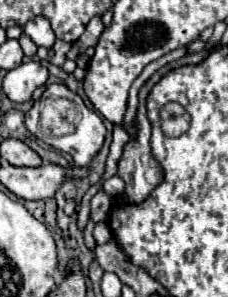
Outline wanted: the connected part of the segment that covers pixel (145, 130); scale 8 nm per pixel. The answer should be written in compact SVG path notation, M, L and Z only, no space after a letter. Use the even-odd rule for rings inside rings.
M206 49L202 51L202 53L196 53L196 55L186 55L186 57L182 57L182 59L178 59L178 61L174 61L174 63L168 63L166 67L162 67L162 69L158 69L148 81L146 81L146 85L140 89L140 101L138 101L138 139L136 141L128 141L128 145L124 147L124 155L122 155L122 159L120 159L120 163L118 163L118 175L126 181L126 195L128 195L128 201L130 203L142 203L148 195L150 195L150 191L154 191L156 189L156 185L160 183L160 179L164 179L164 171L162 171L162 167L160 167L160 163L156 163L156 159L152 159L152 147L150 147L150 135L152 135L152 125L150 125L150 121L148 121L148 117L146 117L146 99L148 99L148 95L150 95L150 91L152 91L152 87L168 73L168 71L172 71L172 69L178 69L178 67L182 67L182 65L198 65L198 63L202 63L206 59Z

